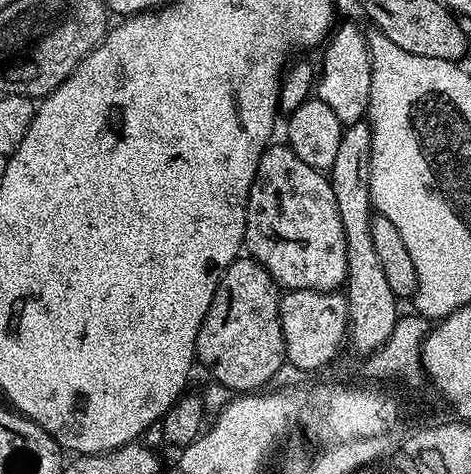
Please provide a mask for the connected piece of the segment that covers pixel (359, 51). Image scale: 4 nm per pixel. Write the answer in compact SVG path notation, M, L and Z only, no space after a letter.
M341 24L332 31L322 49L323 69L320 67L317 72L317 98L325 102L325 106L329 106L329 110L333 110L333 114L337 114L337 118L346 126L358 124L366 117L371 81L371 51L367 48L365 32L355 24Z

